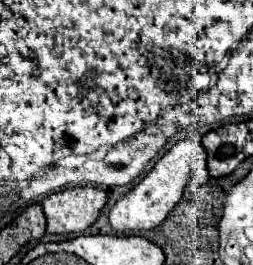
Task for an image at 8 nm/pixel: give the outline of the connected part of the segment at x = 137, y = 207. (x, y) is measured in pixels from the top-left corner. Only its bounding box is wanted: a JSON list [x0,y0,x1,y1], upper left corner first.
[110,138,210,232]

